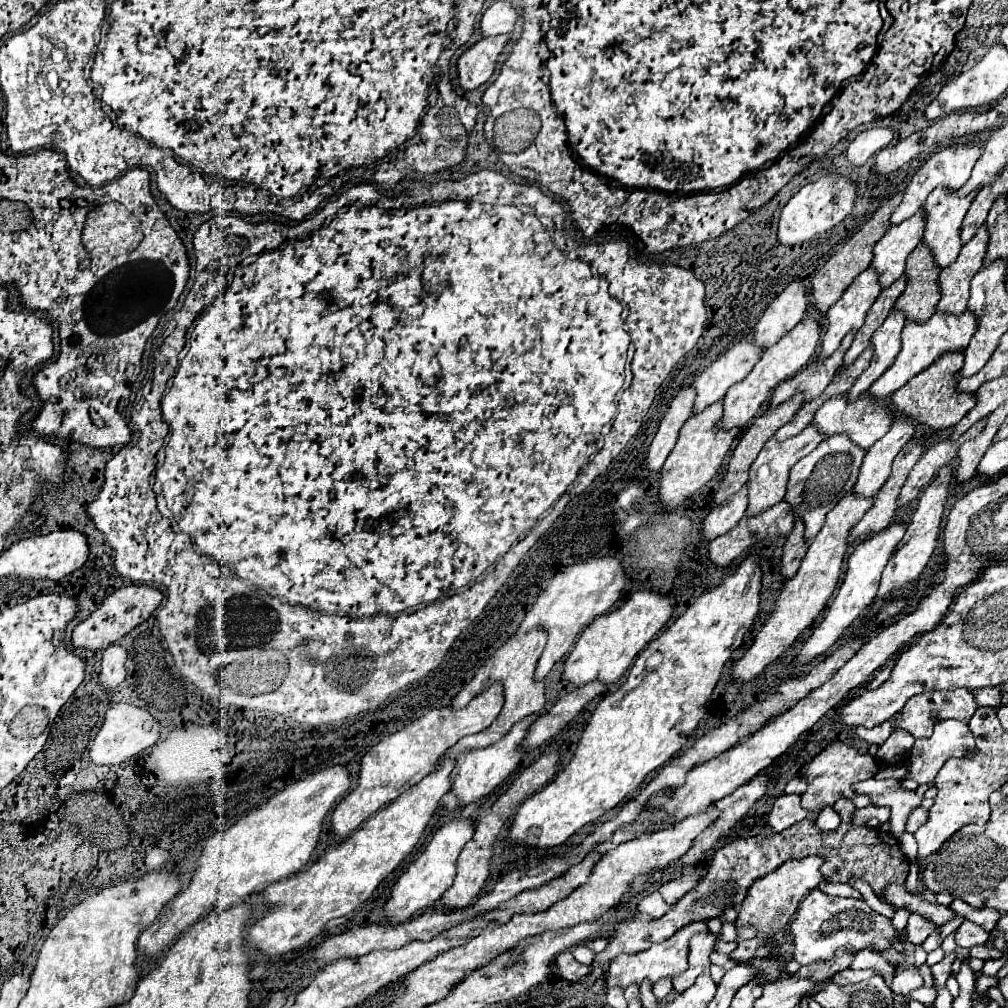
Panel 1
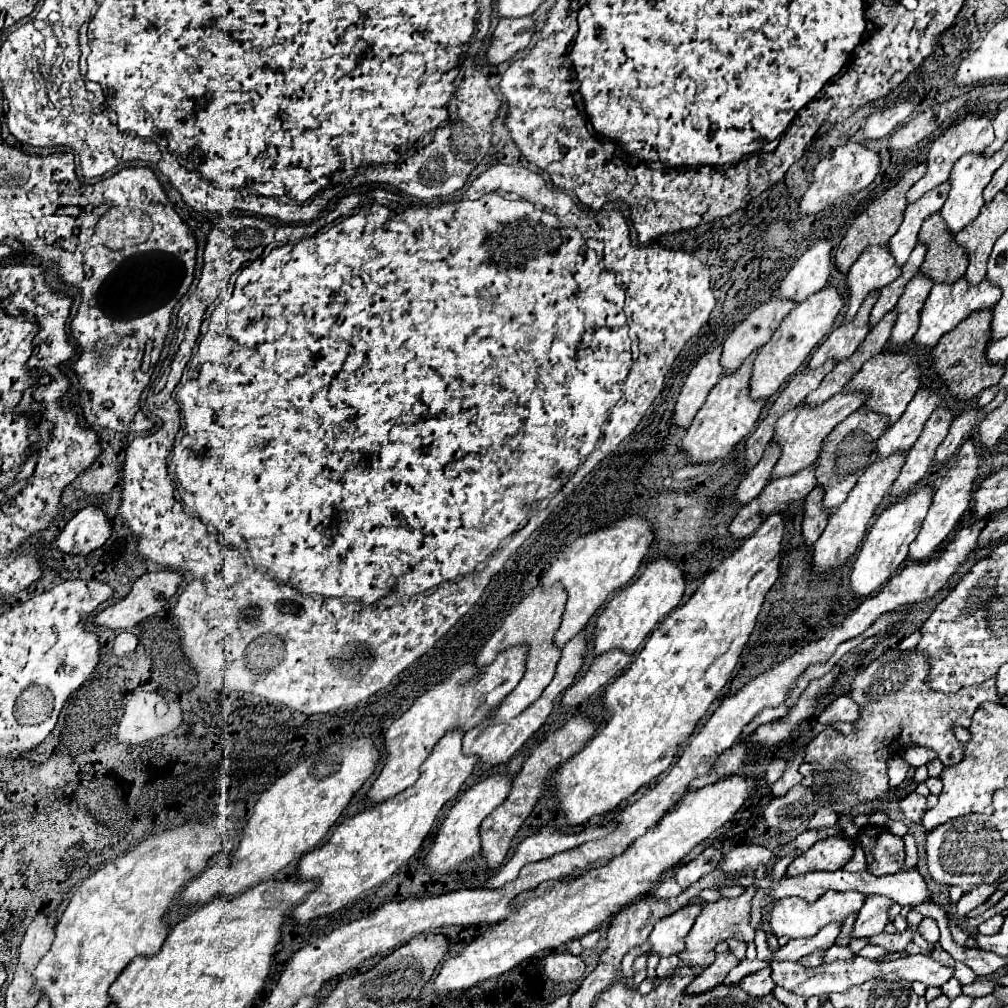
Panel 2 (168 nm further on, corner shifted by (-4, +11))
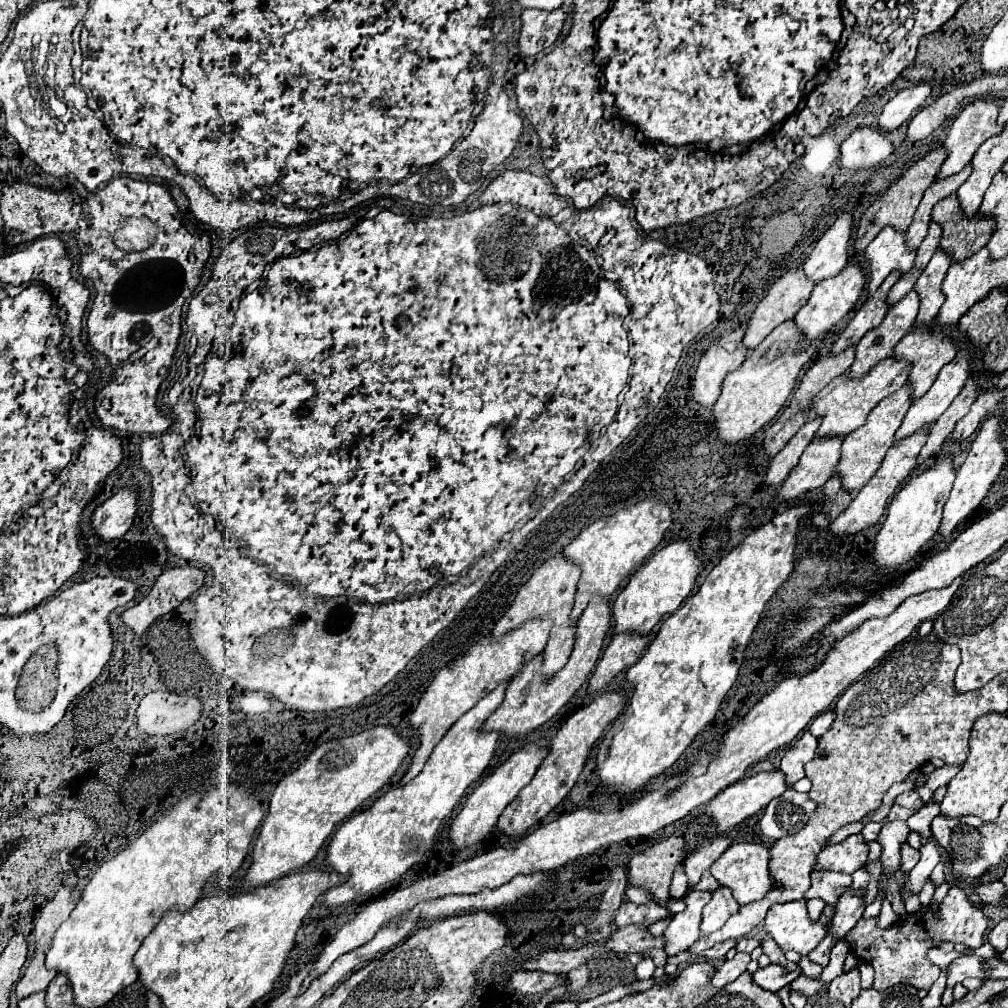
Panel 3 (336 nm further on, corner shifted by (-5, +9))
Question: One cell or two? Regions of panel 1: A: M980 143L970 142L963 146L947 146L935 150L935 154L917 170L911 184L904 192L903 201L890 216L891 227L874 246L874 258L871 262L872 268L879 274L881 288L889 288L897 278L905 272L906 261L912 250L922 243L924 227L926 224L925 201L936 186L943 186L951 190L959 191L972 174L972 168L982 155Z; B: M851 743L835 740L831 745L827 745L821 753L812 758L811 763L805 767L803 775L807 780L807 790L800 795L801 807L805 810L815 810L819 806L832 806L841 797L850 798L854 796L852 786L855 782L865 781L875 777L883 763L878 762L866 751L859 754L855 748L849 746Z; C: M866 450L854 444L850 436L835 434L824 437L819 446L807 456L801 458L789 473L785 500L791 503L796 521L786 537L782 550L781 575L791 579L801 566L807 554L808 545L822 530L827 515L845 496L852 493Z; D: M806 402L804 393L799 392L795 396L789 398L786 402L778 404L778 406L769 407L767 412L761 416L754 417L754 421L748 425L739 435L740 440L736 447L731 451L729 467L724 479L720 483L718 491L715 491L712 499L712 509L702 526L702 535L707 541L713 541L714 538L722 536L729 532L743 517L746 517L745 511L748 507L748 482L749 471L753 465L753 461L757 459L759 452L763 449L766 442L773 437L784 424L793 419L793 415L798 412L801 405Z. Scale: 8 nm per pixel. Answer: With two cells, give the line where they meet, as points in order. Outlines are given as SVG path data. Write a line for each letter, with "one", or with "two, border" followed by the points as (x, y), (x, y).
A: two, border (923, 207), (899, 223), (891, 225)
B: one
C: two, border (796, 519), (800, 518), (804, 523), (803, 536), (809, 543)
D: two, border (745, 483), (723, 501), (712, 505)

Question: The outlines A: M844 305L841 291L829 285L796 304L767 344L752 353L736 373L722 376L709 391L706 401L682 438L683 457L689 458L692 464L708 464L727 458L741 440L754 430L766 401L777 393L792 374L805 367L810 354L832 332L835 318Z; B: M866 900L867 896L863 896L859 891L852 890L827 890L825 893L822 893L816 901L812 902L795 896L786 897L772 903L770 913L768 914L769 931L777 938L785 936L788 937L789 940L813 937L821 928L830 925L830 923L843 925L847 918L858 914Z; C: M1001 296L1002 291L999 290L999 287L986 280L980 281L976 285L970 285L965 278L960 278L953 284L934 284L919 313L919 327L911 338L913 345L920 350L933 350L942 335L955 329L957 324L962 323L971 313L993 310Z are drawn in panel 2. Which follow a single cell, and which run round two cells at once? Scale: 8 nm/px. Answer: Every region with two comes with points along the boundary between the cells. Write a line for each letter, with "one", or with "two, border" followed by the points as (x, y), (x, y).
A: two, border (756, 353), (749, 378), (749, 396), (752, 399), (763, 398), (766, 400)
B: one
C: one

